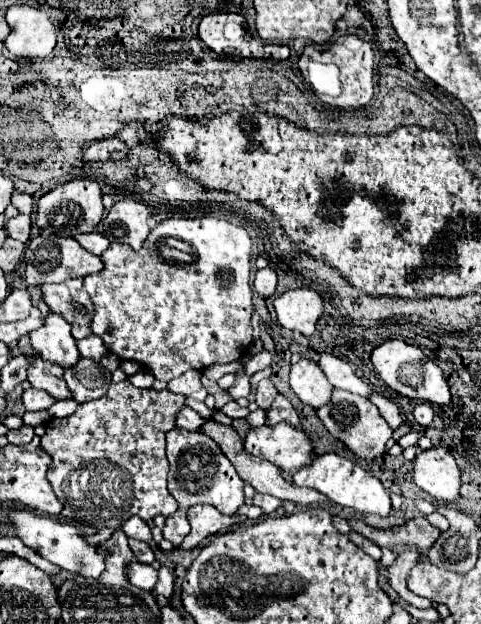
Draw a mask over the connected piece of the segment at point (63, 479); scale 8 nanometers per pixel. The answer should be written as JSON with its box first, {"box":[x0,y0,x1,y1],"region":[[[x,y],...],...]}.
{"box":[41,380,183,530],"region":[[[123,380],[111,382],[103,398],[81,404],[75,414],[53,418],[45,426],[41,448],[53,458],[47,480],[63,502],[63,518],[83,528],[103,530],[121,528],[131,516],[141,516],[145,522],[159,514],[171,516],[177,502],[167,490],[165,434],[175,428],[173,416],[183,406],[181,394],[141,390]]]}

